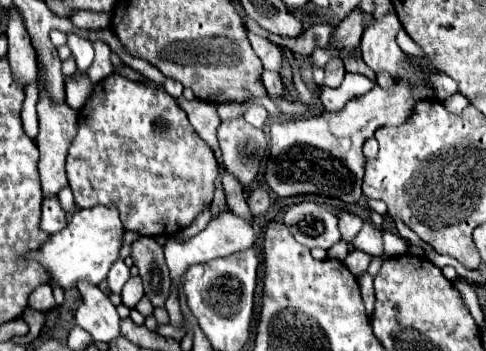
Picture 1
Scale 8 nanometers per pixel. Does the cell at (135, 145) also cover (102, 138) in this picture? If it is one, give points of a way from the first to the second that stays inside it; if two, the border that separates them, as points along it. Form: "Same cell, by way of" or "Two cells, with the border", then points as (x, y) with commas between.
Same cell, by way of (118, 141)

